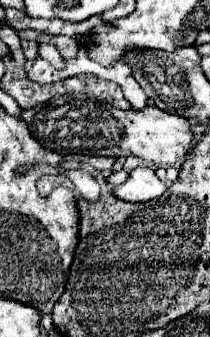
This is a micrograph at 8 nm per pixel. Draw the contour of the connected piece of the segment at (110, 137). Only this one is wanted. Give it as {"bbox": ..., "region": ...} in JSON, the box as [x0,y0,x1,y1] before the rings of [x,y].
{"bbox":[21,94,193,166],"region":[[[63,94],[63,96],[53,96],[49,102],[35,106],[33,110],[23,110],[21,118],[29,126],[33,138],[43,144],[45,148],[59,152],[59,154],[93,154],[93,156],[139,156],[147,162],[159,164],[159,166],[173,166],[181,164],[187,156],[187,150],[193,140],[193,132],[189,126],[187,118],[169,114],[165,110],[159,110],[157,106],[145,106],[143,110],[119,110],[115,106],[109,106],[107,102],[89,98],[89,96],[73,96],[73,94]]]}

